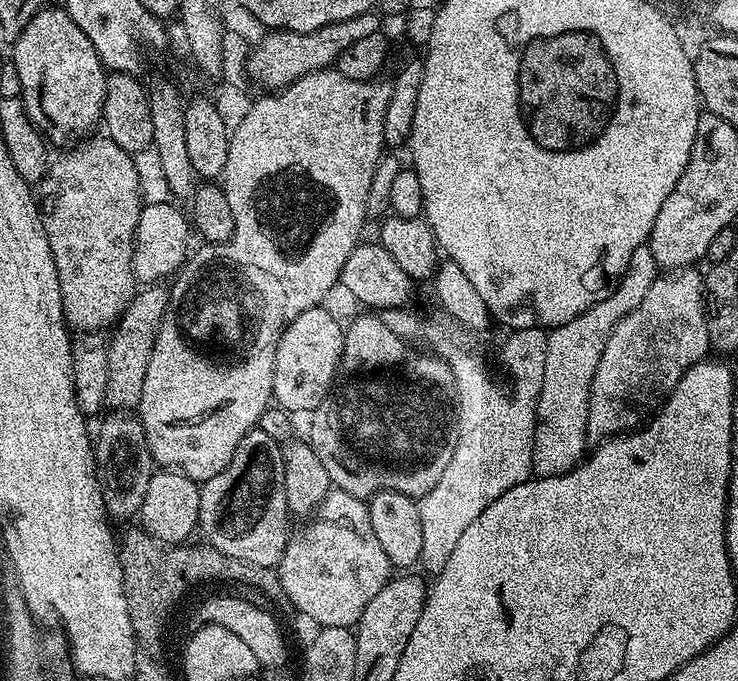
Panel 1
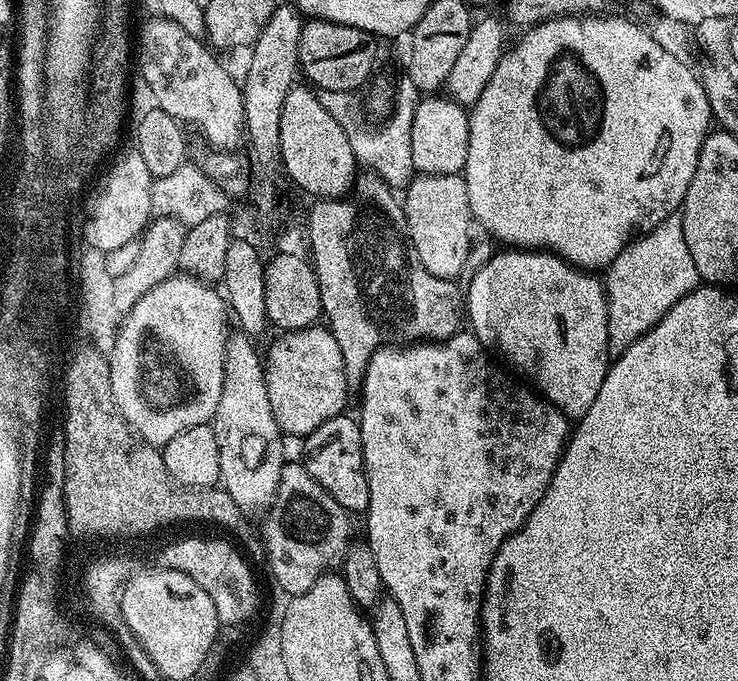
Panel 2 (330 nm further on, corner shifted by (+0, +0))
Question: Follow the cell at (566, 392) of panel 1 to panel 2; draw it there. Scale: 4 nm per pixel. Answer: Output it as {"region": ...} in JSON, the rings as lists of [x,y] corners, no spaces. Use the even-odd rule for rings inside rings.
{"region":[[[679,214],[667,216],[649,232],[637,235],[606,269],[609,349],[616,354],[624,352],[639,336],[650,331],[674,302],[686,298],[701,284],[698,266],[694,266],[690,246],[686,246],[686,234],[682,234]]]}

